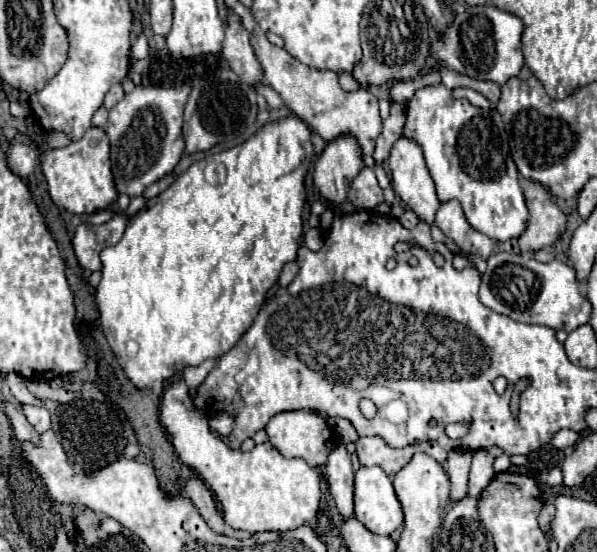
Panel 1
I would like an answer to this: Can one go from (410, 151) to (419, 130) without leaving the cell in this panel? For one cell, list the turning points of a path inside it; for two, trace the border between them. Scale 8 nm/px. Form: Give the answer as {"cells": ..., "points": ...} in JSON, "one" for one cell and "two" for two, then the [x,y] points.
{"cells":"two","points":[[403,136],[416,141],[421,146],[427,169],[436,187],[437,197],[442,204]]}

